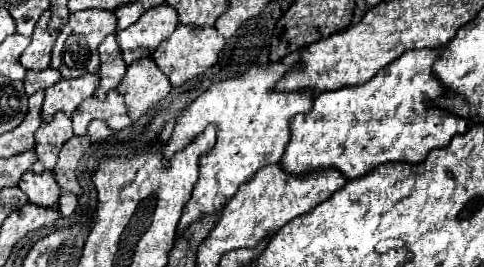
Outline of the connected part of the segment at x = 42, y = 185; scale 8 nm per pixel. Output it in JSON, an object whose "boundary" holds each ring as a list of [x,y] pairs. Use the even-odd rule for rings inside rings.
{"boundary":[[[48,170],[42,174],[26,172],[18,186],[28,196],[28,200],[38,206],[54,206],[56,200],[60,198],[60,188],[54,182],[52,172],[48,172]]]}

